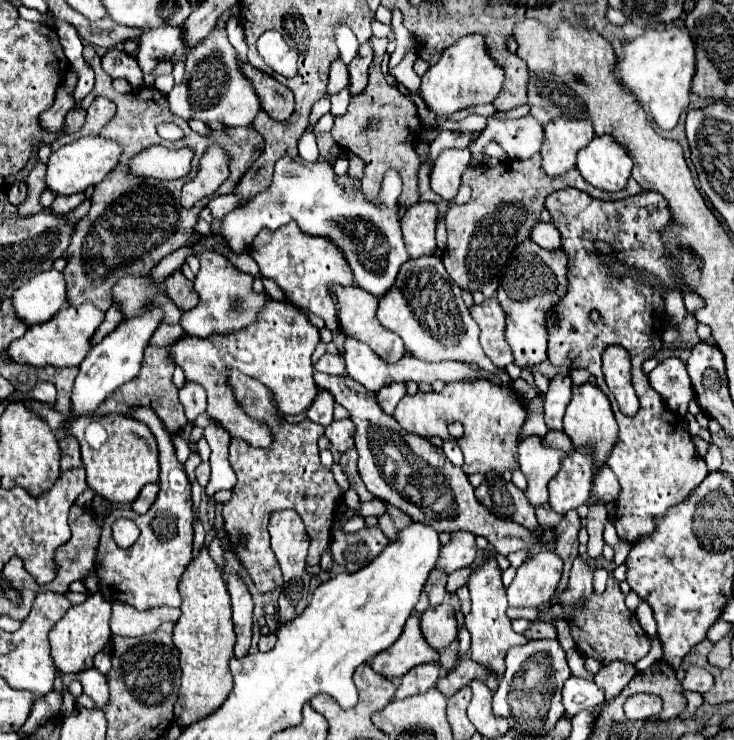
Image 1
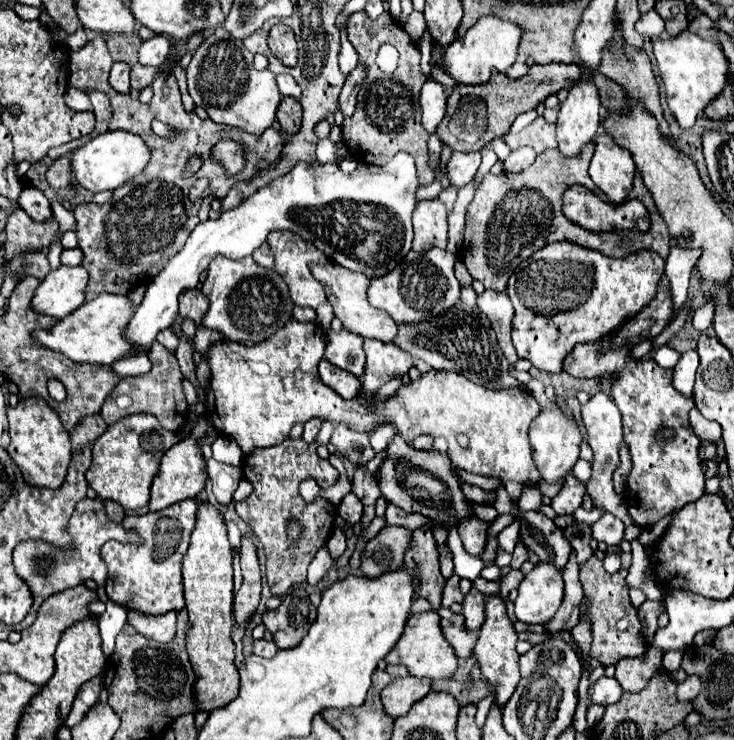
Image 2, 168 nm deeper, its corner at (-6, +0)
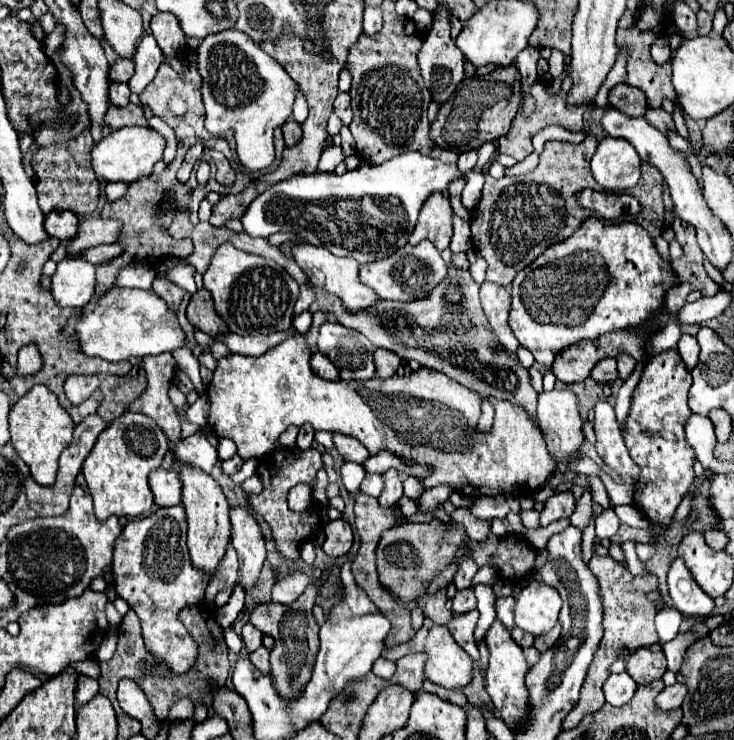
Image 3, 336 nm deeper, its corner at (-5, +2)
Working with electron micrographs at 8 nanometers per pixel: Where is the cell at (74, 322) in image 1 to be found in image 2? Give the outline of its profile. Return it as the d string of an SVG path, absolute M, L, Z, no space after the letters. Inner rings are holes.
M99 294L95 300L85 302L81 308L59 320L51 330L37 330L35 340L45 348L65 354L73 362L87 364L113 364L119 358L141 354L141 348L125 338L127 324L135 312L135 304L123 294Z

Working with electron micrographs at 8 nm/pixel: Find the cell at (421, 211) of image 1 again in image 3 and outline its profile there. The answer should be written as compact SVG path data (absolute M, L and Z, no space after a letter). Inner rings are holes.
M434 192L420 210L420 218L410 236L410 244L418 244L420 240L430 240L438 250L444 250L450 244L450 236L452 236L450 200L440 192Z

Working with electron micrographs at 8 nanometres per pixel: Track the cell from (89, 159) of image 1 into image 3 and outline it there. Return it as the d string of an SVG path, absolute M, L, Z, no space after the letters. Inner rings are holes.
M130 126L130 128L118 128L104 136L94 148L92 148L92 170L94 174L104 182L136 182L144 176L152 174L154 164L162 158L166 140L158 132L150 128Z

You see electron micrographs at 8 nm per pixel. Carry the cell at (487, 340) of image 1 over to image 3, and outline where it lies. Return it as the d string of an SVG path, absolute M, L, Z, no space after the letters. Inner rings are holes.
M484 282L480 288L480 300L482 300L482 308L488 316L488 322L492 326L492 330L496 332L500 344L508 350L508 352L516 352L518 350L518 340L514 338L510 326L508 326L508 314L510 314L510 290L492 282Z

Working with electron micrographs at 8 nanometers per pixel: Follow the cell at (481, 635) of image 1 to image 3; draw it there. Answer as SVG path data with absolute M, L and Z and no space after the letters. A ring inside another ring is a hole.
M496 618L490 630L486 632L486 646L490 650L490 664L486 672L486 690L490 694L490 700L498 712L498 716L508 724L520 724L524 722L528 702L526 702L526 684L524 684L524 674L528 670L528 664L524 660L522 648L512 640L510 632L504 628L504 624Z

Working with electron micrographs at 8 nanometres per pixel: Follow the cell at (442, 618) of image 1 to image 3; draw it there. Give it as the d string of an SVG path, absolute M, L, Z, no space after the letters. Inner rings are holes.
M470 610L466 614L454 614L450 620L448 620L448 630L450 634L454 636L454 640L470 654L470 658L474 662L478 662L478 648L474 644L474 626L476 626L476 620L478 620L478 610Z

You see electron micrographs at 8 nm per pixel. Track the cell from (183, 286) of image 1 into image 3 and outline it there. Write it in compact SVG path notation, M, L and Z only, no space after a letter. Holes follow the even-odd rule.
M202 288L198 290L186 308L186 318L190 320L190 324L194 328L200 328L202 332L208 334L220 334L226 332L226 324L222 322L222 318L218 318L218 314L214 312L214 304L212 304L212 296Z

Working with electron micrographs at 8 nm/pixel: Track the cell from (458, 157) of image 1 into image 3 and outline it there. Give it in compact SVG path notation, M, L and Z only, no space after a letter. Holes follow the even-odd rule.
M470 150L470 152L464 152L458 156L458 170L462 174L470 172L474 168L474 164L476 164L476 150Z

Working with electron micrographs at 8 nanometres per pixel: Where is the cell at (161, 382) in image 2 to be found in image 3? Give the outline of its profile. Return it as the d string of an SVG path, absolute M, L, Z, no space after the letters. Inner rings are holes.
M162 352L158 356L146 356L142 362L148 386L140 398L128 404L126 410L142 412L154 418L154 422L164 430L170 442L176 444L180 440L180 416L168 396L176 372L176 362L170 352Z

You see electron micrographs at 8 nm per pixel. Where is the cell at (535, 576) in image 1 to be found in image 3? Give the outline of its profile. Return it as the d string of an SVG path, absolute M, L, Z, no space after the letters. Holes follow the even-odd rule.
M532 580L516 598L516 626L534 636L546 634L556 624L560 608L562 600L558 590L544 582Z

